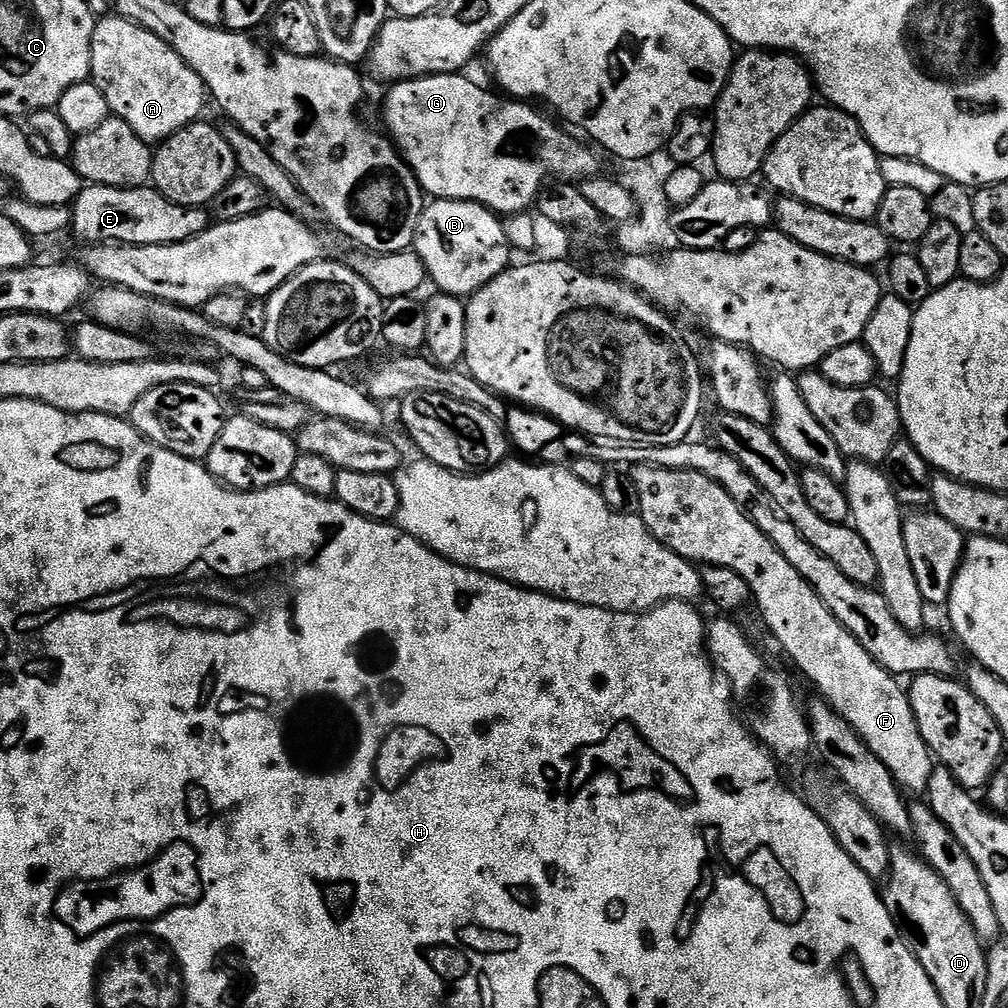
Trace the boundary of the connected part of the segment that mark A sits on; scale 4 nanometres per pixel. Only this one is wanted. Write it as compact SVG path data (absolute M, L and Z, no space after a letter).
M110 15L97 19L92 35L90 80L98 86L98 90L102 90L102 98L106 98L109 113L115 119L126 122L134 134L149 142L163 142L188 124L197 123L206 101L206 89L200 75L186 66L182 57L169 44L162 42L158 34L150 34L150 30L124 20L121 16Z

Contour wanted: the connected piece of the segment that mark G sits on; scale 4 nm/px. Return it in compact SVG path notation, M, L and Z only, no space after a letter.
M464 74L417 76L415 80L393 83L389 88L392 89L384 100L387 135L429 197L470 200L501 218L507 218L527 213L535 205L541 188L553 178L560 182L579 182L601 175L600 160L587 148L587 143L571 140L559 128L559 123L551 124L542 113L532 109L535 107L531 103L505 98L495 91L487 92L474 81L467 80Z

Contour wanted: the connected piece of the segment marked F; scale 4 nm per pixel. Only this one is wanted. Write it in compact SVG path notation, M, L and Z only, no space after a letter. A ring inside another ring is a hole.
M635 466L630 475L638 490L638 515L644 525L652 531L654 538L658 538L658 542L665 544L683 560L691 560L697 566L713 564L726 570L734 570L734 574L738 574L738 578L742 578L746 586L750 586L754 608L756 604L765 626L772 631L773 638L784 647L785 654L796 663L797 670L820 691L817 693L822 699L860 735L868 749L888 767L901 789L909 793L923 793L930 782L934 757L918 730L914 710L901 681L880 667L880 663L844 629L842 622L838 622L834 614L830 614L830 610L824 605L822 598L818 598L810 582L806 582L806 578L802 578L802 574L798 574L798 570L794 570L794 566L790 566L790 562L786 562L786 558L778 554L770 538L766 538L766 534L762 534L762 530L754 526L752 519L726 494L726 490L722 490L718 482L706 478L706 474L690 470Z

